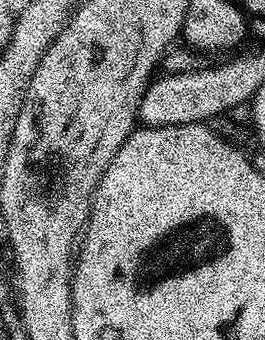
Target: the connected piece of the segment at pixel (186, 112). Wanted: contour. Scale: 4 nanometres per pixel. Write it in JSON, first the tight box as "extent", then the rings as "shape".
{"extent":[139,61,227,127],"shape":[[[222,61],[213,67],[181,71],[161,80],[154,78],[148,84],[139,106],[140,120],[150,127],[173,124],[205,123],[217,115],[227,113],[227,70]]]}

